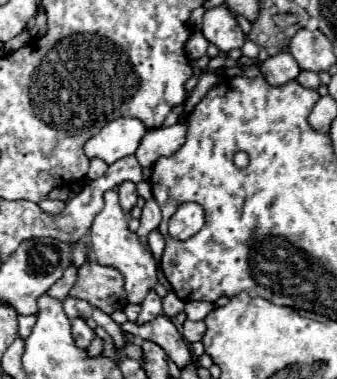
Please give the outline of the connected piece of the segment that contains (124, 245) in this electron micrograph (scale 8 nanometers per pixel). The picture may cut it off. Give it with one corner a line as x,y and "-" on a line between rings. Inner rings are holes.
107,190
103,194
103,200
105,200
105,206
97,214
97,218
93,220
93,226
91,226
91,248
93,248
93,256
95,256
95,260
99,264
117,268
121,272
121,276
125,278
127,302
129,304
141,304
145,300
145,296
149,294
149,290
153,290
155,284
157,284
157,266
155,266
155,260
147,252
147,248
143,246
143,242
139,240
139,236
129,230
129,226
127,226
129,218
125,216
123,208
119,206
117,192

